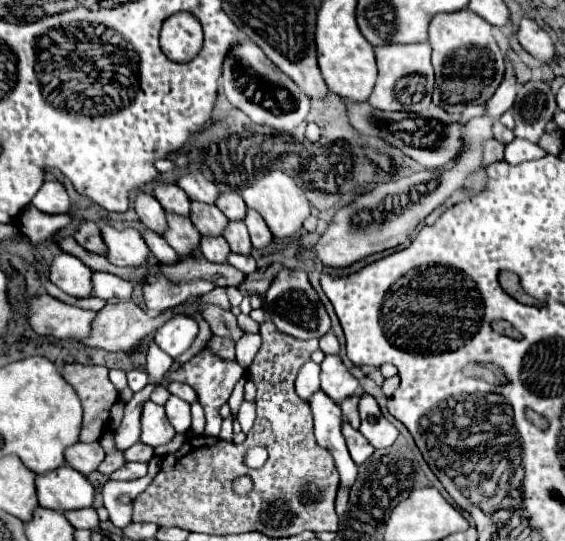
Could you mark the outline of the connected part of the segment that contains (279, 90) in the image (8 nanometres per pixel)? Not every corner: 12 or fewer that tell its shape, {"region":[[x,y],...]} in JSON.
{"region":[[247,37],[221,87],[253,123],[293,131],[309,97]]}

